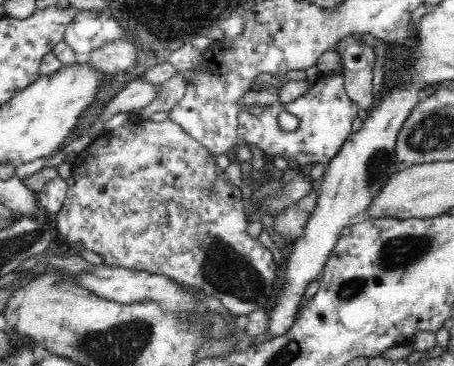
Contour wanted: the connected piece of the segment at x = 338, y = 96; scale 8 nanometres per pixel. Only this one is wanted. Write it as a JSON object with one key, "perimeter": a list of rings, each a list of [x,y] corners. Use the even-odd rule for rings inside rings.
{"perimeter":[[[325,71],[314,81],[307,93],[286,104],[281,104],[278,93],[279,89],[275,87],[263,91],[251,89],[241,98],[242,110],[238,119],[241,144],[264,155],[269,161],[275,156],[281,156],[286,160],[293,157],[297,165],[304,168],[316,163],[327,165],[352,134],[351,125],[357,118],[357,111],[360,108],[347,95],[344,75],[339,71]],[[253,105],[264,105],[265,109],[261,114],[253,115],[247,111],[247,107]],[[282,109],[300,119],[298,128],[285,131],[279,126],[277,116]]]}

